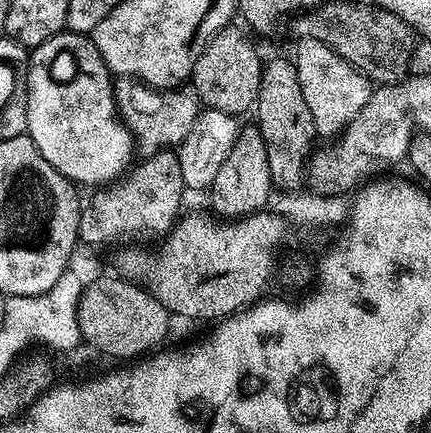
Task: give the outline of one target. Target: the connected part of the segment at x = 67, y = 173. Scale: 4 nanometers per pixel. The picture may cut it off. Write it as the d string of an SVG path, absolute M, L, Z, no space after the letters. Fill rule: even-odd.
M64 31L45 43L34 46L26 58L25 69L28 99L26 136L31 137L33 143L37 143L37 151L41 151L41 155L45 155L49 164L62 177L68 177L72 183L84 181L85 184L91 185L90 187L99 187L116 180L128 168L127 160L131 157L131 149L133 153L133 138L115 108L113 74L108 69L105 59L101 59L101 51L97 51L95 42L90 36L82 33ZM62 53L70 53L75 60L75 75L69 81L58 81L51 74L51 64Z

